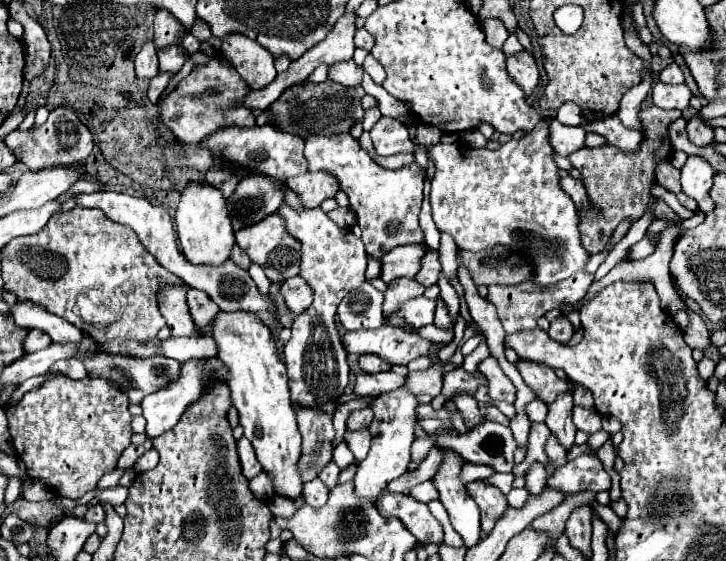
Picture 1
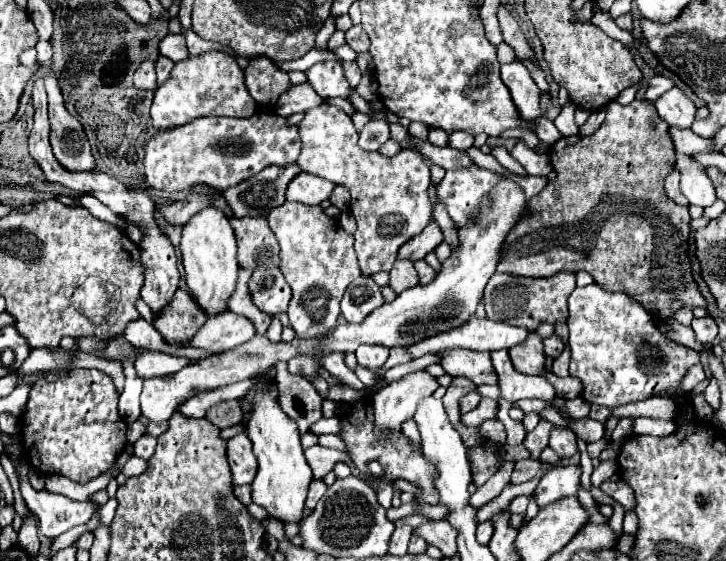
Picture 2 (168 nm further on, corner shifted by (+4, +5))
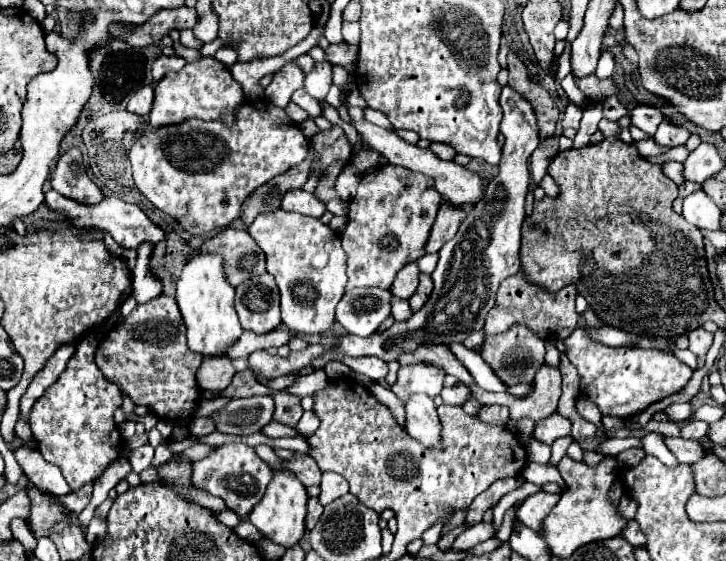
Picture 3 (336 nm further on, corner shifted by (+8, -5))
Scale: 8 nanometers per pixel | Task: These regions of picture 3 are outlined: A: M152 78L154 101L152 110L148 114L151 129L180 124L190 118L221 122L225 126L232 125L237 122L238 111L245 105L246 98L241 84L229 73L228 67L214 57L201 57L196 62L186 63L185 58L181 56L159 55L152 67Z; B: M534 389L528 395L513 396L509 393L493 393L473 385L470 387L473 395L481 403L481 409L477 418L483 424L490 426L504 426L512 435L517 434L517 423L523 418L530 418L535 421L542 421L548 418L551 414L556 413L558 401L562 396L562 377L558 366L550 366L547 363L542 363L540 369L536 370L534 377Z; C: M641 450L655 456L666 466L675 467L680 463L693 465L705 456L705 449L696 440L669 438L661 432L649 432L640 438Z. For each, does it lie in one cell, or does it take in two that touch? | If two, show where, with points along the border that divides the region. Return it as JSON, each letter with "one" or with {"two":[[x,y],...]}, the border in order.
{"A":{"two":[[185,62],[179,69],[169,71],[157,83],[153,84]]},"B":{"two":[[481,405],[504,405],[508,412],[504,424]]},"C":{"two":[[665,436],[664,443],[666,447],[679,463]]}}

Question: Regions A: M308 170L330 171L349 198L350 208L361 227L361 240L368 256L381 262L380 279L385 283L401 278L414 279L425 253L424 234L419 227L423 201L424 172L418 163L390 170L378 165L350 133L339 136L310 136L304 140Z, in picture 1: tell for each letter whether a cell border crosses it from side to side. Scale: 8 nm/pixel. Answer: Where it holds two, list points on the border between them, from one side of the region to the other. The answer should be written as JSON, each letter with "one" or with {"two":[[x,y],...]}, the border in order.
{"A":{"two":[[423,244],[398,244],[386,252],[380,259]]}}

